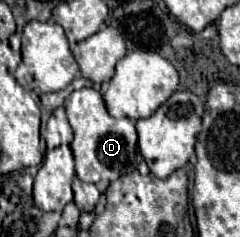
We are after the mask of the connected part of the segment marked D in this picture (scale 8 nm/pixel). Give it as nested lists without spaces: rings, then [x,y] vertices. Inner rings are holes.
[[[81,88],[75,90],[65,100],[65,110],[69,124],[75,132],[75,138],[71,142],[71,150],[75,160],[75,172],[79,180],[83,182],[113,182],[123,174],[129,174],[137,170],[141,164],[141,154],[137,148],[137,130],[135,122],[129,118],[113,118],[107,112],[107,106],[103,102],[103,96],[93,88]]]

